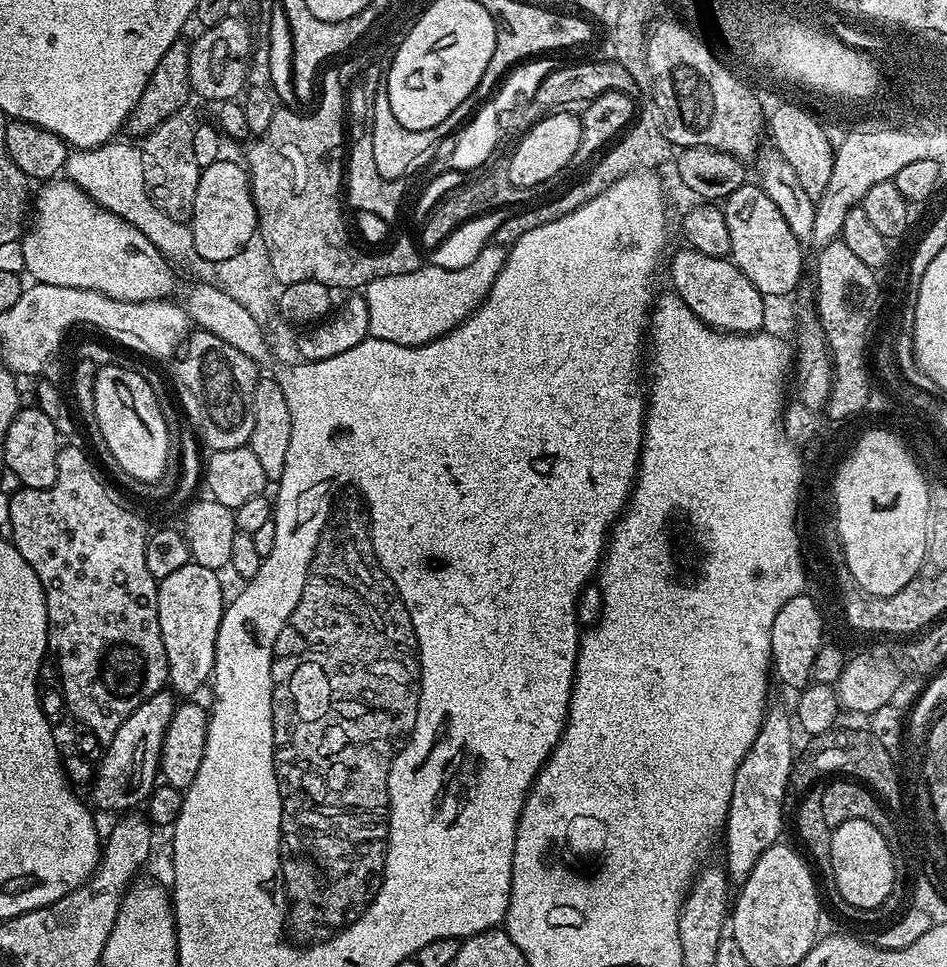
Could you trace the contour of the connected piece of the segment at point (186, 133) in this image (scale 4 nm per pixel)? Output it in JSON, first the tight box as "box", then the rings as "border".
{"box":[140,114,201,224],"border":[[[184,114],[170,116],[145,135],[140,153],[145,162],[144,181],[148,195],[156,206],[179,224],[188,224],[194,210],[194,193],[198,191],[201,168],[194,162],[194,124]]]}

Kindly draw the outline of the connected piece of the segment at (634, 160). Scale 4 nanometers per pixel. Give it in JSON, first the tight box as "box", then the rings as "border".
{"box":[495,98,670,246],"border":[[[651,98],[645,99],[644,109],[641,112],[639,109],[634,123],[587,169],[589,172],[585,180],[578,181],[573,188],[566,189],[557,200],[552,200],[549,204],[540,204],[537,208],[526,209],[525,212],[513,211],[506,222],[502,223],[502,226],[499,226],[496,231],[495,243],[501,246],[515,244],[518,238],[522,238],[522,234],[578,210],[578,206],[582,206],[593,200],[598,194],[602,194],[602,190],[610,187],[615,180],[629,176],[632,172],[655,169],[657,167],[655,164],[660,164],[667,158],[668,151],[670,151],[670,145],[667,138],[664,137],[664,126],[660,123],[660,111],[657,110],[656,104]]]}

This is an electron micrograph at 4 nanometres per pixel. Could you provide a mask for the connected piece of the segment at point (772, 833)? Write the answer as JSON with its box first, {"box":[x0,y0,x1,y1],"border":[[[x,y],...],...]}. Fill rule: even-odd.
{"box":[724,703,796,886],"border":[[[771,703],[764,714],[758,737],[735,772],[734,790],[728,804],[724,835],[726,856],[724,869],[729,881],[736,886],[744,883],[758,859],[781,839],[784,822],[784,798],[789,791],[789,776],[796,759],[792,744],[790,712],[780,704]]]}

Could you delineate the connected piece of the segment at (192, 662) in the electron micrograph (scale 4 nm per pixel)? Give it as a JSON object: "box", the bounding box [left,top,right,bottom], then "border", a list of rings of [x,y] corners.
{"box":[158,562,226,697],"border":[[[190,562],[182,570],[174,570],[170,578],[159,581],[158,626],[162,630],[162,646],[166,646],[168,684],[177,697],[195,697],[192,695],[204,683],[207,685],[216,671],[218,630],[226,607],[220,578],[220,572]]]}

